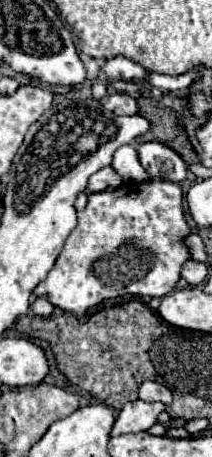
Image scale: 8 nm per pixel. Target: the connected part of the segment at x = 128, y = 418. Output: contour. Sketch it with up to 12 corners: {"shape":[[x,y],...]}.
{"shape":[[134,400],[118,412],[110,436],[148,430],[166,406]]}

